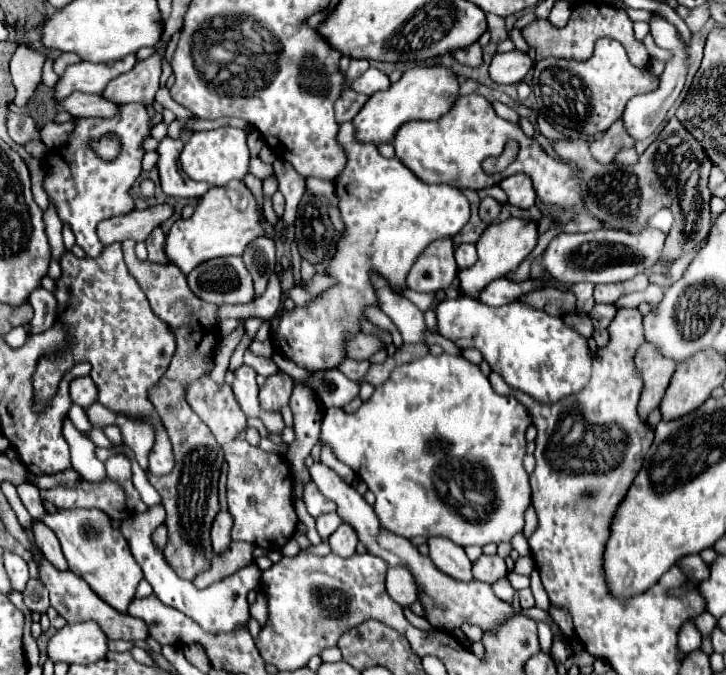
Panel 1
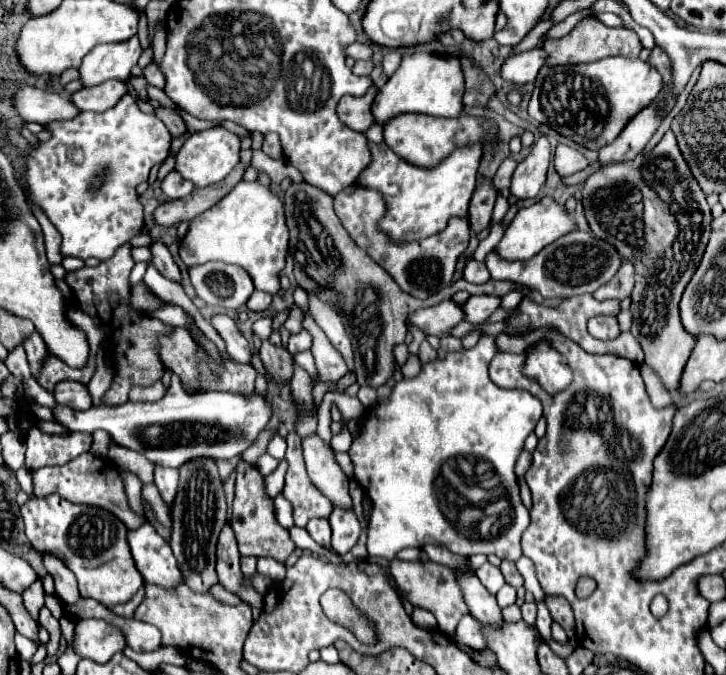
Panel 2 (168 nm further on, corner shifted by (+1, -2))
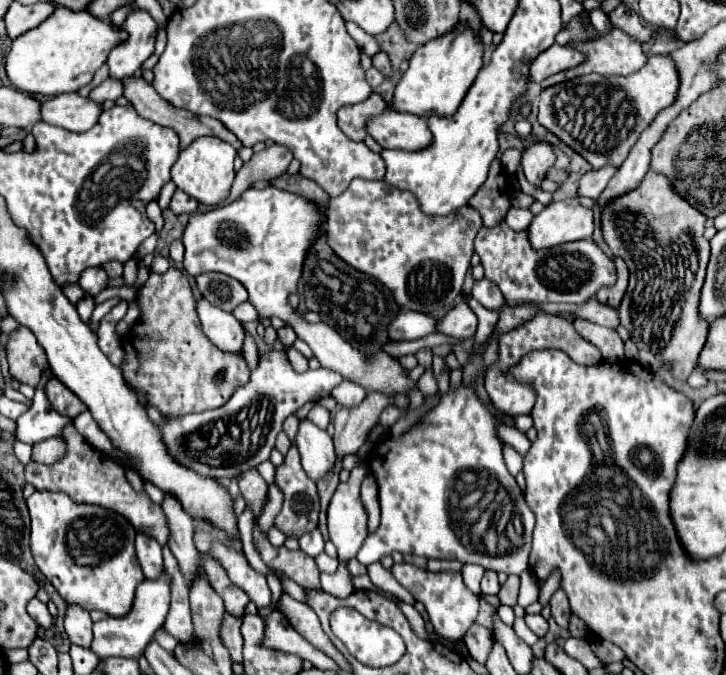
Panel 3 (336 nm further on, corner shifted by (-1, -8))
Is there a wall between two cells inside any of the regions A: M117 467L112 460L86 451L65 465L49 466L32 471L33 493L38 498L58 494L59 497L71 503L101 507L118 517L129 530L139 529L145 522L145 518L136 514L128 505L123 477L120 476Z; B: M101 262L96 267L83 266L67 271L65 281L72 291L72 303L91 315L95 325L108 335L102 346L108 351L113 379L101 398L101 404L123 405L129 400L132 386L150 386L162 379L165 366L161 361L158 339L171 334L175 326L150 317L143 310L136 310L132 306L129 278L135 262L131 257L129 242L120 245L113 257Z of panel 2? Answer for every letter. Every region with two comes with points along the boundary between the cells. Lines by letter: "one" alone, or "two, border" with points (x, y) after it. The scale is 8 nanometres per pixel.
A: one
B: one

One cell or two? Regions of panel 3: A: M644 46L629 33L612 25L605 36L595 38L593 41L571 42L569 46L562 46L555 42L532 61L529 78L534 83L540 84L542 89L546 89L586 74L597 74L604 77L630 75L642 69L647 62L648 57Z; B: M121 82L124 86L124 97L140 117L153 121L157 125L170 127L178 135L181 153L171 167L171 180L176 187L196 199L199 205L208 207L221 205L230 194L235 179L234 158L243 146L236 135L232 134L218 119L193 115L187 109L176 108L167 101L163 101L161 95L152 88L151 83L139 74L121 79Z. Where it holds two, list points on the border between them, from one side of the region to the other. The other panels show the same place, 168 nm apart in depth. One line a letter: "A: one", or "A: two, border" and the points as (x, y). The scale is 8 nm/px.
A: two, border (570, 46), (578, 48), (585, 55), (585, 60), (576, 66), (551, 74), (538, 83)
B: two, border (181, 150), (196, 138), (209, 135), (222, 138), (236, 152)

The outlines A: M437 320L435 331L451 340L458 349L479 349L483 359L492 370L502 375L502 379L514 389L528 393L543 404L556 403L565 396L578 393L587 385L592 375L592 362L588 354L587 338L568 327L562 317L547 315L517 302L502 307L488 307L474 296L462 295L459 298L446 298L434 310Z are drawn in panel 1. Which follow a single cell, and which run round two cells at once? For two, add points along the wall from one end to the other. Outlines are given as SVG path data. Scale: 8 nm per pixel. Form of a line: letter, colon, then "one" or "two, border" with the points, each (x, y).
A: one

